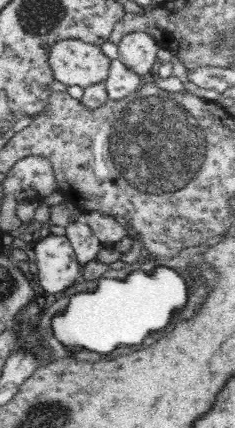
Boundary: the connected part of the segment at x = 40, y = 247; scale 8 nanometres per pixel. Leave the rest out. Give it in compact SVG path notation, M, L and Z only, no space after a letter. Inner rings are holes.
M45 233L42 241L35 245L38 281L44 291L64 291L80 275L74 248L65 236Z

